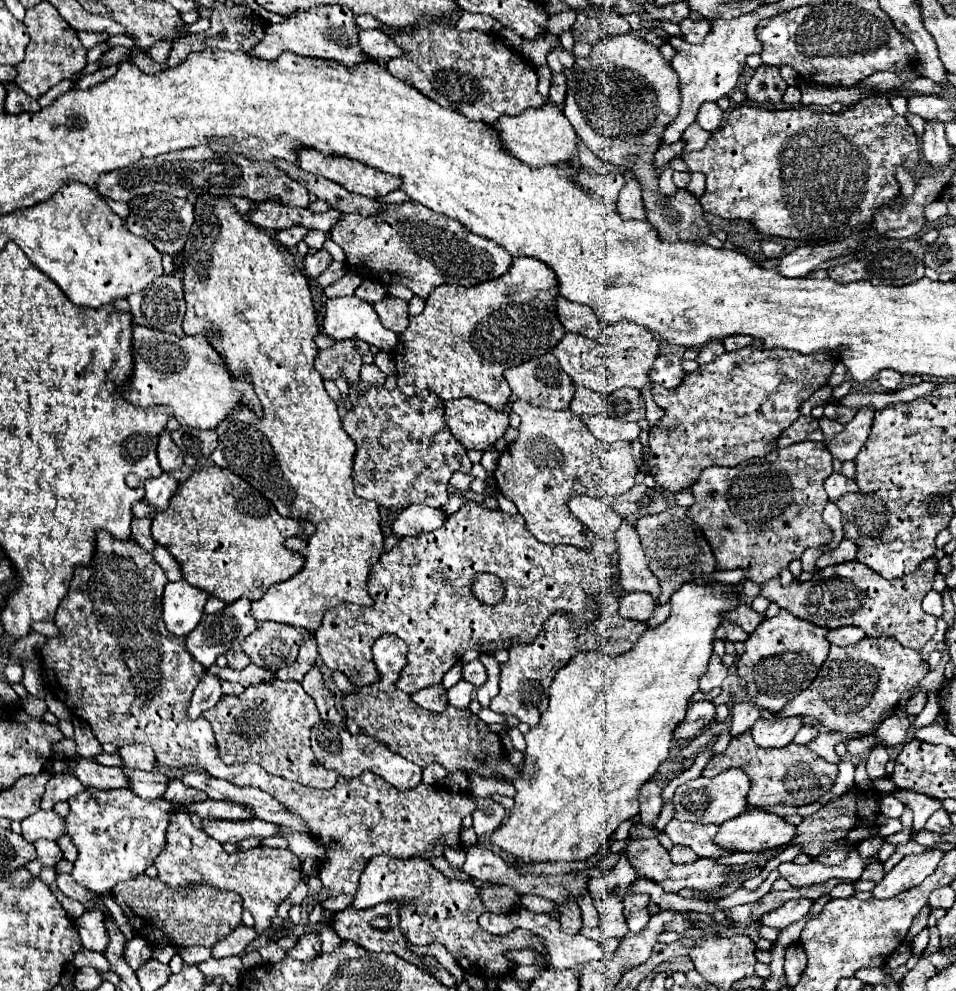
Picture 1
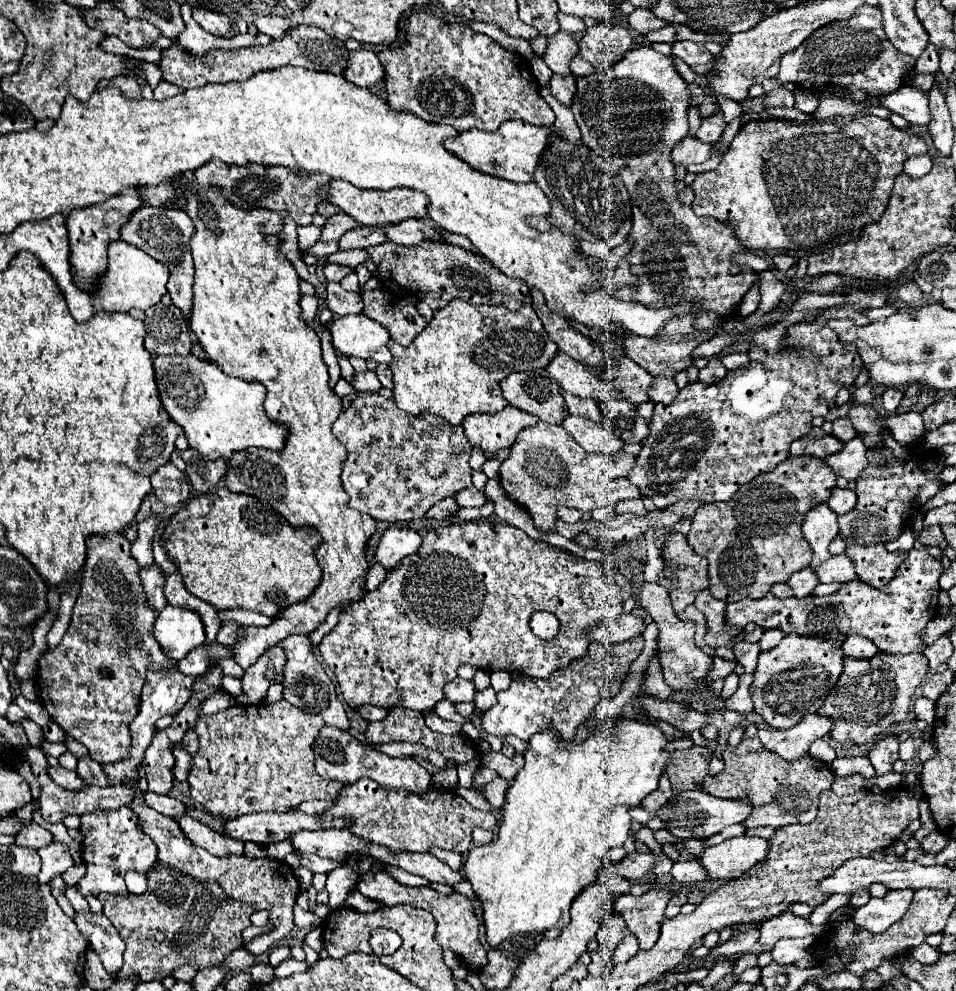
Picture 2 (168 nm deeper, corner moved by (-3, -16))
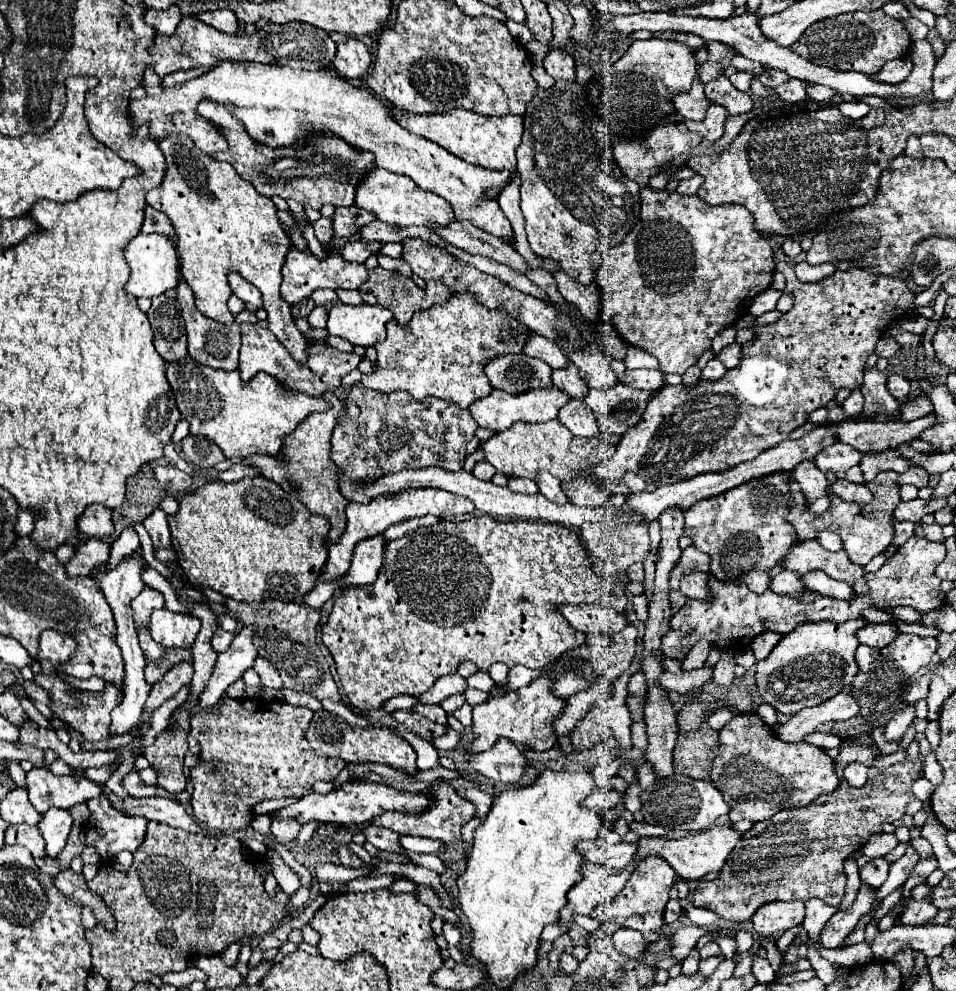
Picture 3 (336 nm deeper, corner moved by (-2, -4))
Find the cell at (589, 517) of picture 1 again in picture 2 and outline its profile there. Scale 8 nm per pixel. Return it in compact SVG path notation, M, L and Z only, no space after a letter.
M559 508L559 518L561 518L563 522L567 522L567 524L575 524L575 522L579 522L579 520L583 520L583 522L591 520L591 514L583 514L583 512L573 510L573 508Z

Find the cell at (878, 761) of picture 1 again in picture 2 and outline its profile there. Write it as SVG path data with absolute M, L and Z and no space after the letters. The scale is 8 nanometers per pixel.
M893 736L881 738L881 740L875 742L873 750L869 752L869 760L875 768L875 776L883 776L883 774L893 770L893 764L899 758L897 750L899 750L899 740L893 738Z

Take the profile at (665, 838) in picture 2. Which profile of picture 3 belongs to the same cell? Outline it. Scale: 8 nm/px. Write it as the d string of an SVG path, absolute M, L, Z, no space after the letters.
M630 822L628 826L638 836L668 836L668 830L662 828L662 826L652 826L652 824L646 824L646 822Z

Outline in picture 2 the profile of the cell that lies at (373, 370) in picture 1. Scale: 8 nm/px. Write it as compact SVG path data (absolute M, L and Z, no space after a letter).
M367 370L367 372L363 372L363 374L355 374L353 388L355 388L357 392L379 392L379 390L381 390L381 382L377 380L375 372Z

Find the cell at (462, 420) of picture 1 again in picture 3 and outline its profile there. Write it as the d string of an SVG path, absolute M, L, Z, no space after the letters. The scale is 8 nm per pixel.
M556 386L532 388L532 390L522 392L522 394L508 394L508 392L502 392L502 390L492 390L486 398L480 398L480 400L474 402L470 406L470 412L482 428L488 428L492 432L502 432L502 430L508 430L516 422L548 422L548 420L554 420L558 416L558 410L568 400L570 400L570 396L564 394L562 390L558 390Z

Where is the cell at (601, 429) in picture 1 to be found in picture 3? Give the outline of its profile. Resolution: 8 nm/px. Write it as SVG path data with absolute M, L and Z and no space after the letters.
M572 398L568 404L564 404L558 412L558 420L574 434L574 436L582 436L582 438L590 438L590 436L600 436L598 432L598 424L594 420L594 414L590 412L590 408L586 408L586 404L582 404L582 400Z

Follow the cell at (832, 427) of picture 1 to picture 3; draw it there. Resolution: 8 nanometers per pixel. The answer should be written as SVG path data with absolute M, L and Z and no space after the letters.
M852 390L850 396L846 398L846 402L842 404L848 418L856 418L856 414L862 412L862 406L864 406L864 396L860 390Z

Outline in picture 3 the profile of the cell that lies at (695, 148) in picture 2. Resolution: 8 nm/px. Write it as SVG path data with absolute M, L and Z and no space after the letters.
M710 104L704 120L700 120L700 122L688 120L686 126L688 126L692 132L700 132L700 134L704 136L704 140L716 142L716 140L720 140L722 134L724 134L724 120L726 120L728 116L730 116L730 114L728 114L726 108L722 108L720 104Z

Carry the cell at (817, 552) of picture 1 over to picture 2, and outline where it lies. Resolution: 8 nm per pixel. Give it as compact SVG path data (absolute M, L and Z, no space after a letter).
M819 504L815 506L815 510L811 510L805 516L803 522L803 536L805 540L811 544L813 548L813 560L811 560L811 568L821 566L825 560L831 558L829 552L829 542L839 534L837 528L837 514L831 512L831 508L827 508L827 504Z

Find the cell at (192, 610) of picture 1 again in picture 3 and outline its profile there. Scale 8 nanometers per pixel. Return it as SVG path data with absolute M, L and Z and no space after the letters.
M162 608L152 612L148 630L150 636L166 648L190 648L200 632L200 620Z

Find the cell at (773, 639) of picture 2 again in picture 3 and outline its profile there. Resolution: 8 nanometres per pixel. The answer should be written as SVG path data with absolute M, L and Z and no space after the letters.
M762 632L762 634L758 634L754 638L754 642L752 642L752 652L754 652L756 660L764 660L772 652L772 648L778 644L780 638L782 636L776 634L776 632Z

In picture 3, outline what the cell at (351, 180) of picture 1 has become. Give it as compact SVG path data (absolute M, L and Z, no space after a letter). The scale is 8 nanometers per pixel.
M378 168L376 172L370 172L366 180L358 186L356 192L356 204L360 208L366 208L374 212L382 222L394 224L394 226L428 226L428 228L438 228L438 226L448 226L454 220L452 206L440 198L434 192L422 190L420 186L414 184L412 178L392 174L388 170Z

